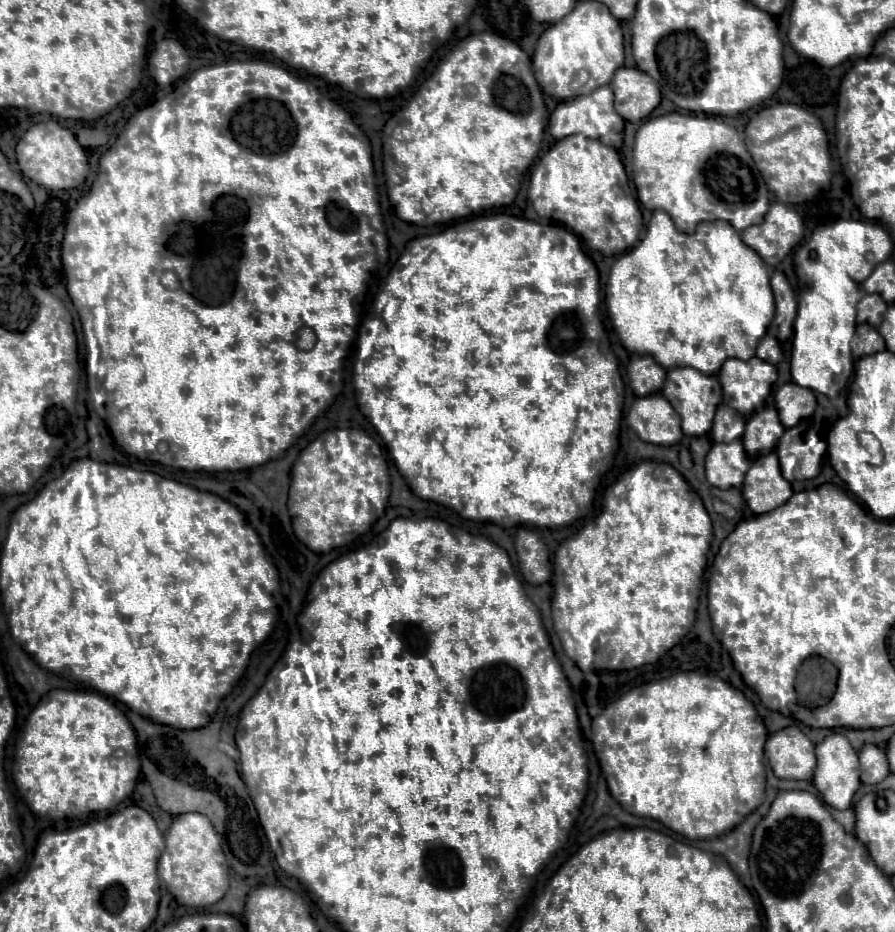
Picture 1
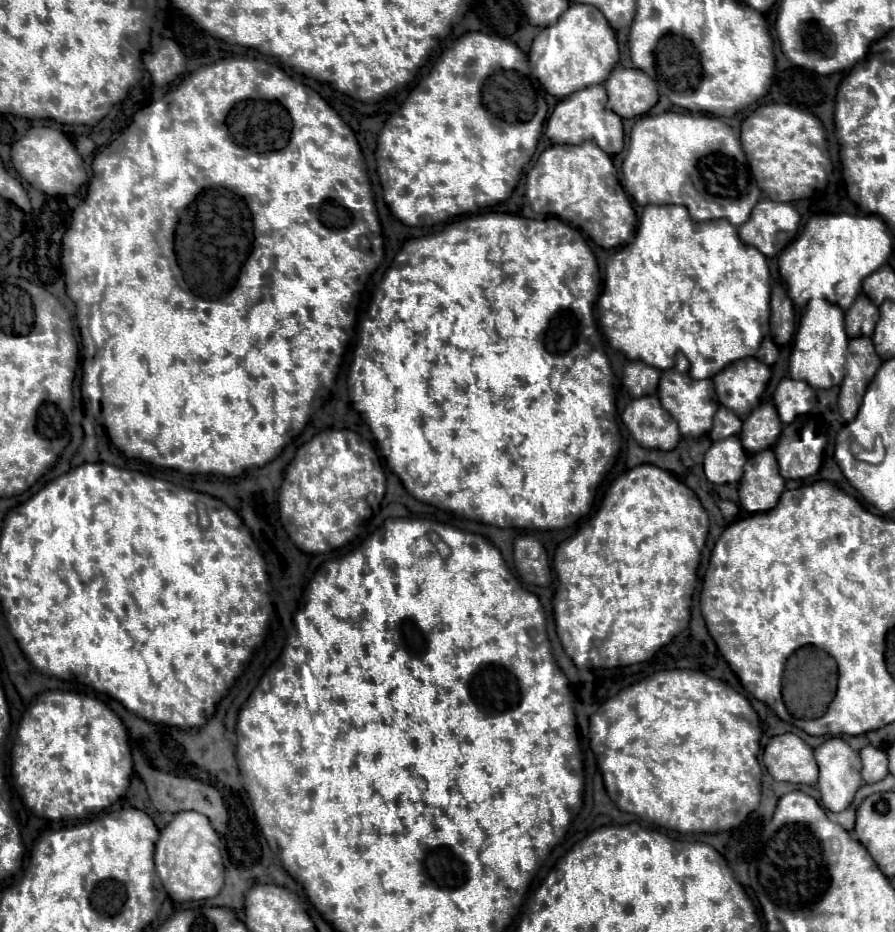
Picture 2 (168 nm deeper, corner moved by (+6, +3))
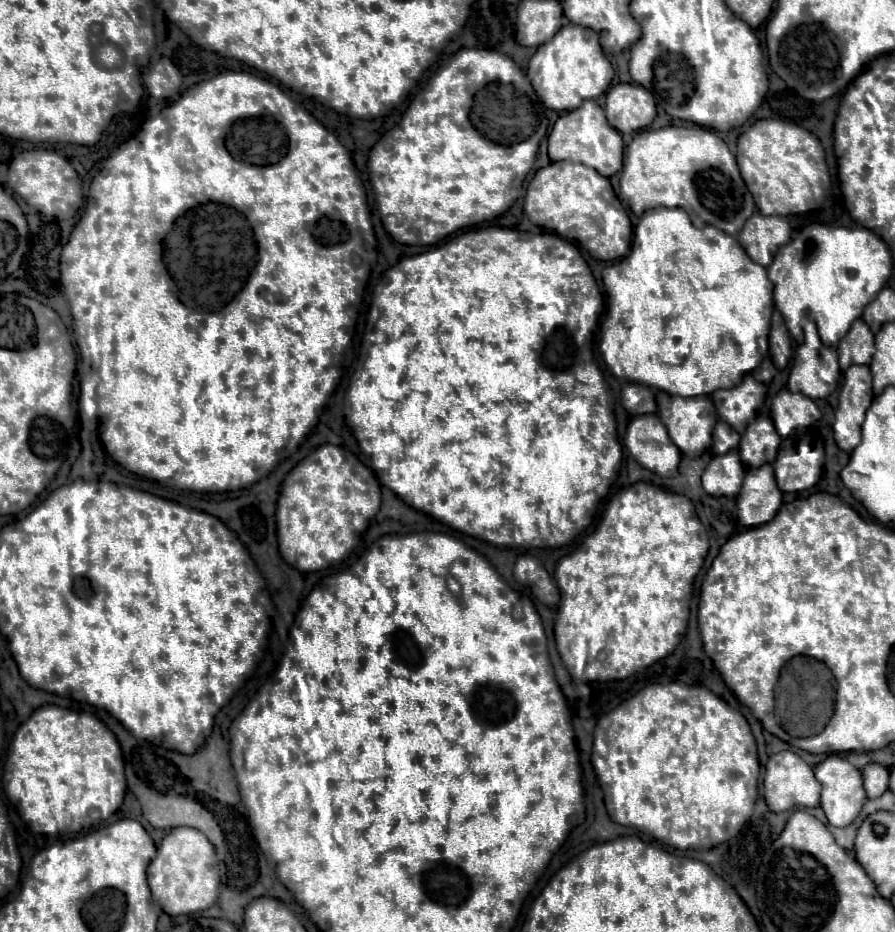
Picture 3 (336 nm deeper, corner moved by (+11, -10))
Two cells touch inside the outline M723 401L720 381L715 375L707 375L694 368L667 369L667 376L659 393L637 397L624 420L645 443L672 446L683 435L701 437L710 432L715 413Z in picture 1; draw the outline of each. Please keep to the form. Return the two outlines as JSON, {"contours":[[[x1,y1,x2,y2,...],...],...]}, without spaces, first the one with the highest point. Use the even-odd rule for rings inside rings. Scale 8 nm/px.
{"contours":[[[689,367,667,369,660,393,679,414,683,435,701,437,709,434,715,413,723,401,721,384,715,375,710,376]],[[662,393,637,397,624,420,645,443,672,446,683,438,681,419]]]}

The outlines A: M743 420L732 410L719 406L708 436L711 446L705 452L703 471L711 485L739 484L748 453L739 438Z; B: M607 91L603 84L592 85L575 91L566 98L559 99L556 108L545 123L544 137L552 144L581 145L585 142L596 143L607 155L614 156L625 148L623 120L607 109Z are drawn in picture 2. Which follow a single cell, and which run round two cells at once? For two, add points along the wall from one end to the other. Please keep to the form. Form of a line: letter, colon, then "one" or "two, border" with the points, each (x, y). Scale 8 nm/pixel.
A: two, border (738, 436), (732, 435), (711, 442)
B: one

